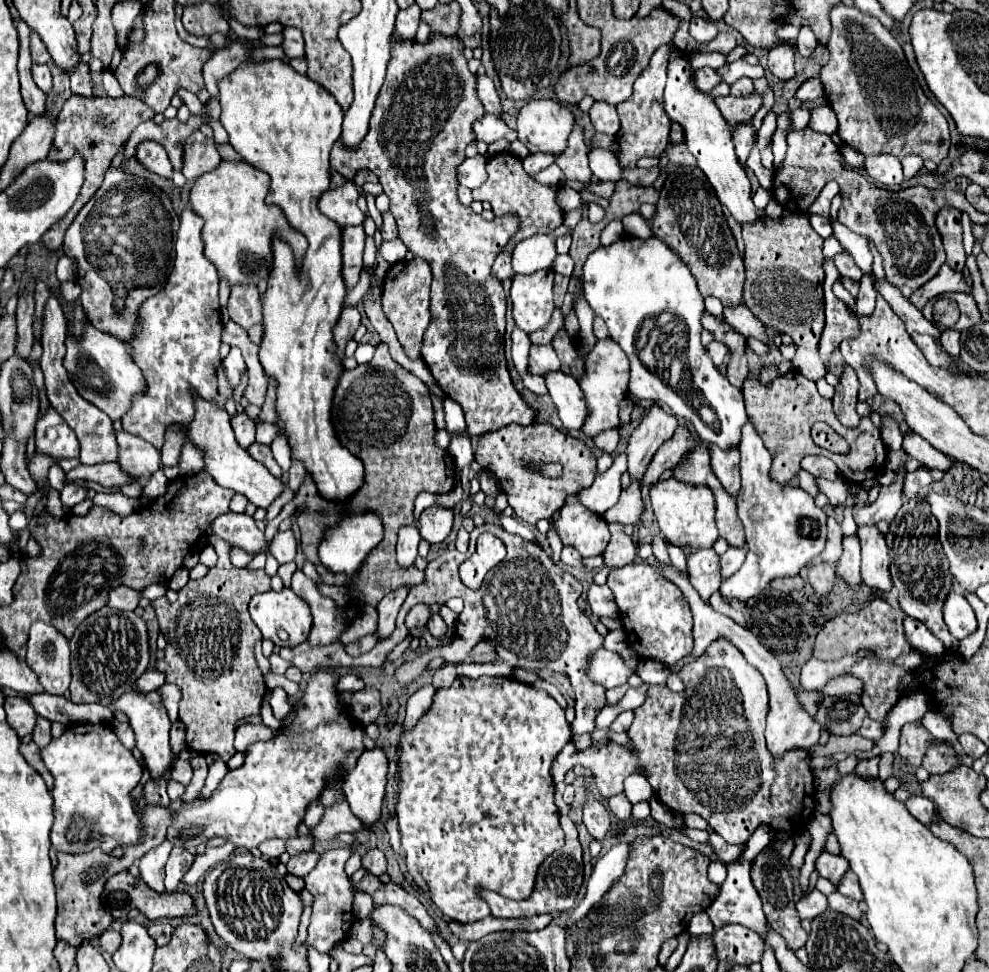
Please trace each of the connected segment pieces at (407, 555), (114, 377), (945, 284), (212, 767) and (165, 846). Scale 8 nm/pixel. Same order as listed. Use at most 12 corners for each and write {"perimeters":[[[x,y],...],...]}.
{"perimeters":[[[417,528],[399,530],[397,562],[407,568],[417,558]],[[89,322],[63,366],[83,398],[119,420],[143,374]],[[943,264],[909,302],[921,310],[947,292],[971,292],[961,272]],[[207,754],[209,776],[201,790],[201,798],[209,798],[219,786],[227,764],[217,756]],[[171,844],[149,850],[139,860],[139,876],[163,892]]]}

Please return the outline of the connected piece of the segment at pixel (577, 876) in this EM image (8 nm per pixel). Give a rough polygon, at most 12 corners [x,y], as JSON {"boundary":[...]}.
{"boundary":[[561,816],[565,846],[539,866],[527,900],[477,890],[495,918],[575,906],[583,884],[577,828]]}

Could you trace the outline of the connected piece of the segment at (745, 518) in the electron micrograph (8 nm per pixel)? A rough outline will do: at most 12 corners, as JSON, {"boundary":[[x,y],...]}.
{"boundary":[[753,422],[741,430],[737,508],[747,560],[721,594],[757,596],[821,556],[827,514],[769,478]]}

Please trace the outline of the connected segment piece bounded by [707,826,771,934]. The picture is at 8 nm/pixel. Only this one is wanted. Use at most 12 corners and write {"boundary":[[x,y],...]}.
{"boundary":[[759,826],[727,866],[719,898],[707,908],[715,930],[741,924],[765,934],[761,898],[749,878],[771,842]]}

